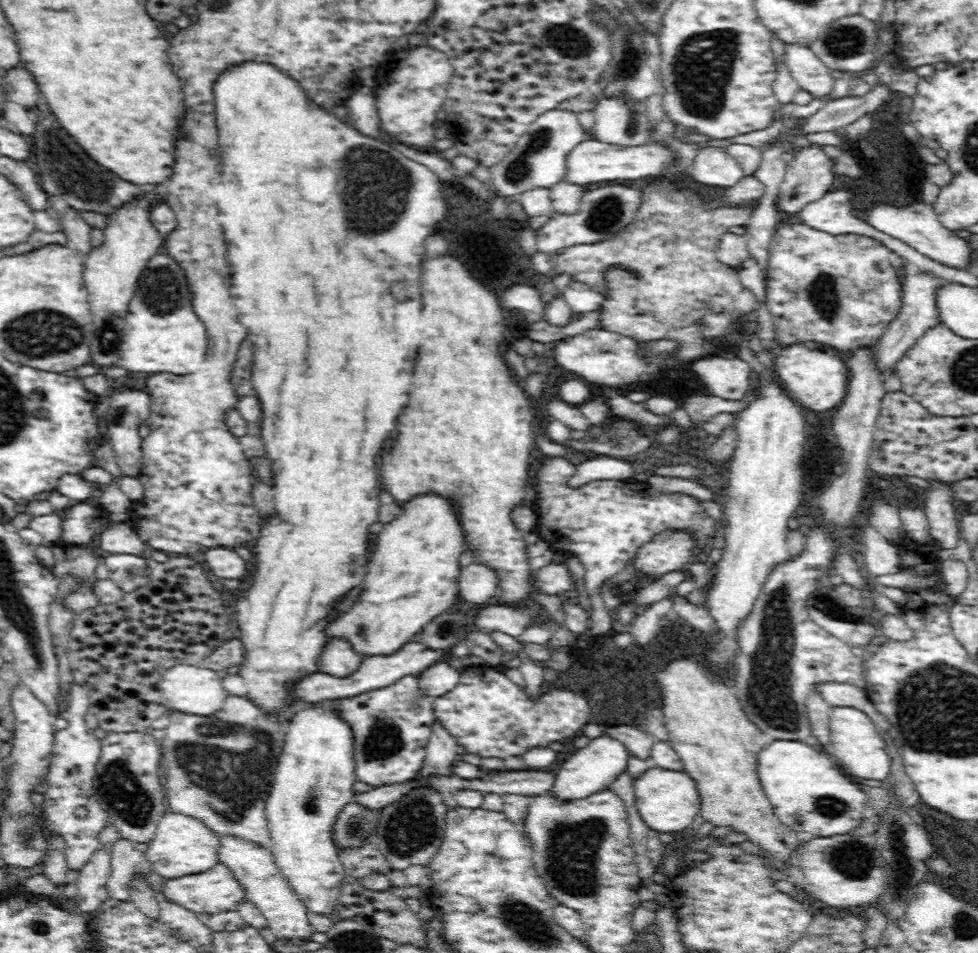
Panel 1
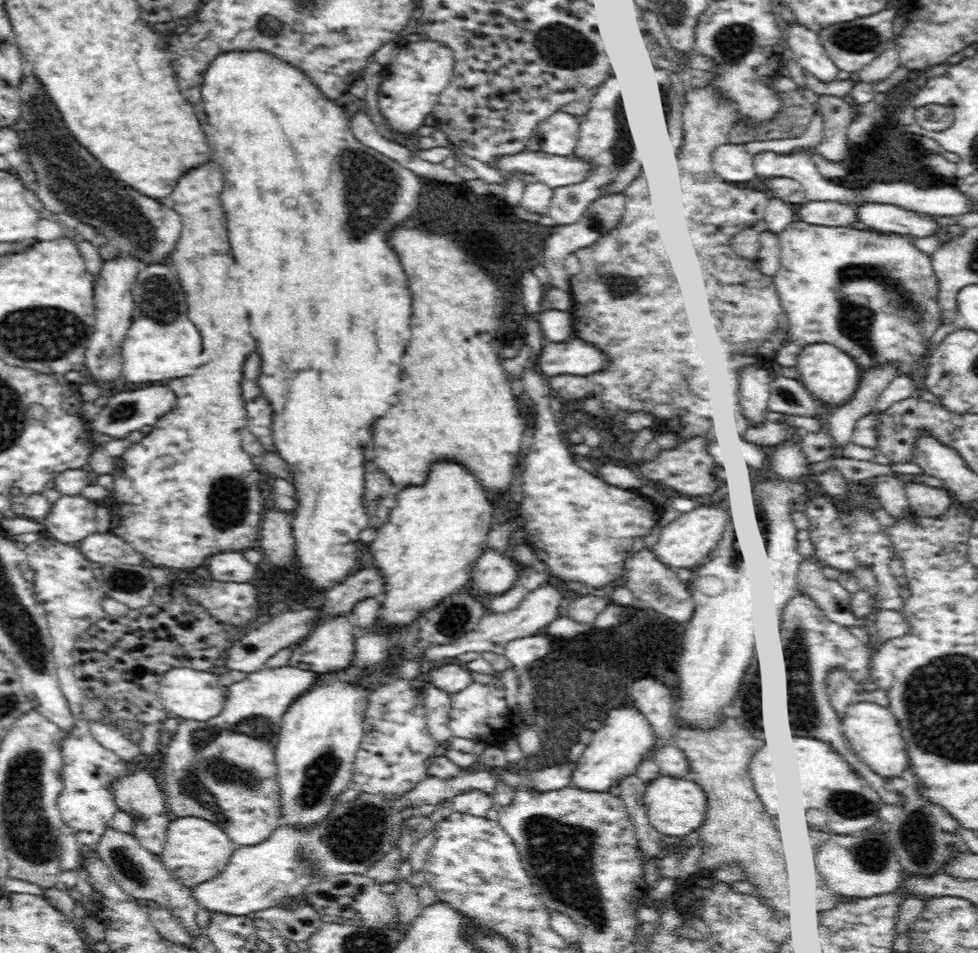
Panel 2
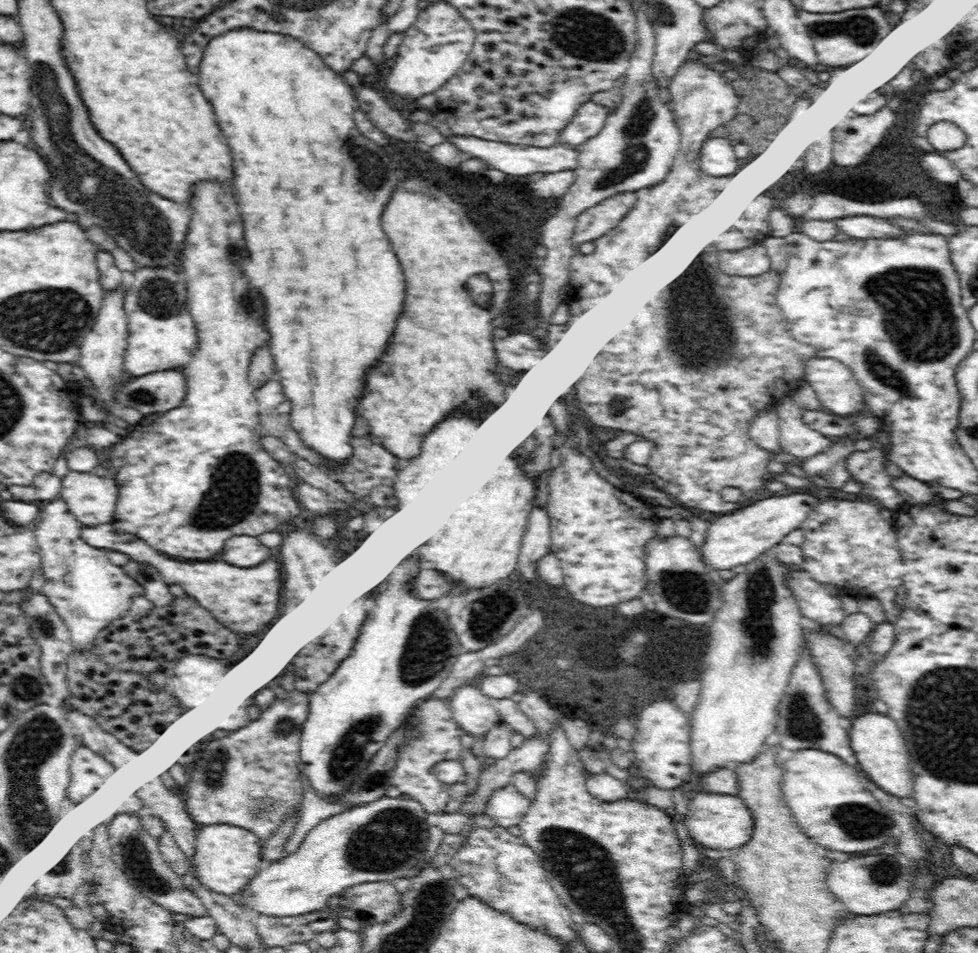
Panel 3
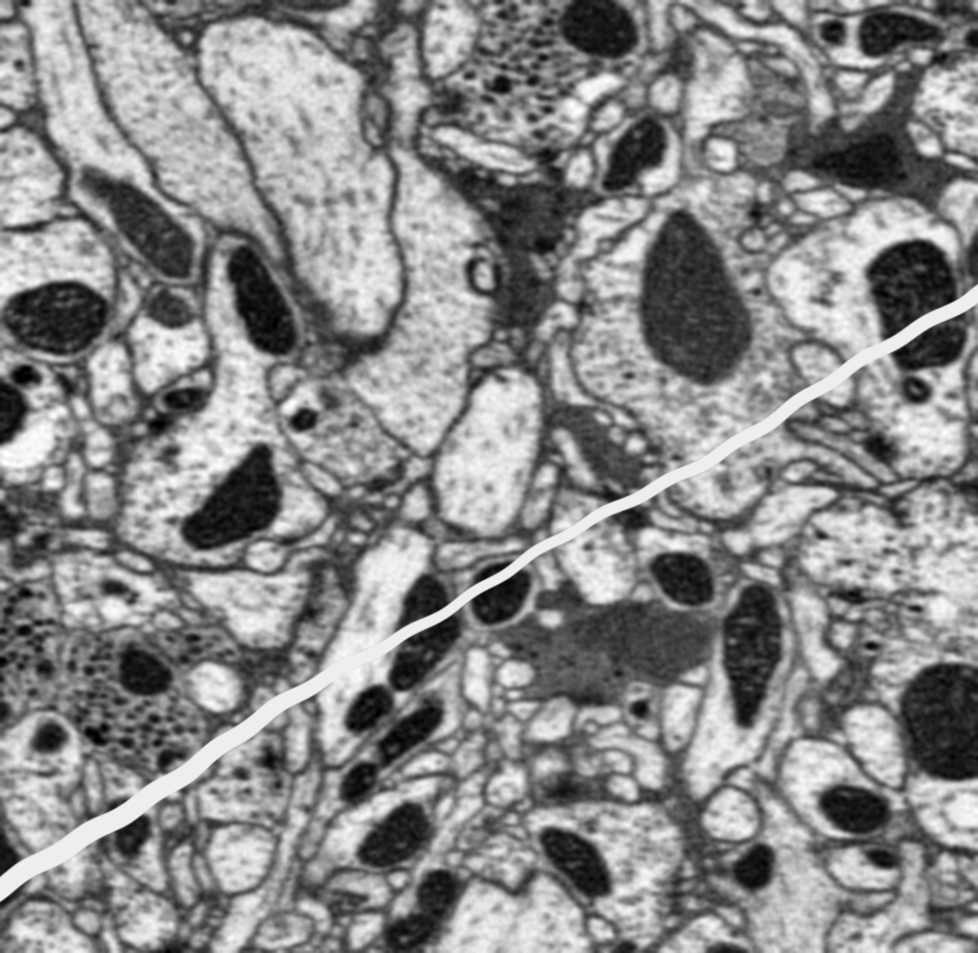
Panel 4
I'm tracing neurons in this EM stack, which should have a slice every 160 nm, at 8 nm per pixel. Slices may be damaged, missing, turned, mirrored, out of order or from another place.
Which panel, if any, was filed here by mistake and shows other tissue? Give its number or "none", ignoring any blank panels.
none

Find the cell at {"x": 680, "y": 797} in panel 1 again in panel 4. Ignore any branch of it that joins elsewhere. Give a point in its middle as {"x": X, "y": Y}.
{"x": 733, "y": 816}

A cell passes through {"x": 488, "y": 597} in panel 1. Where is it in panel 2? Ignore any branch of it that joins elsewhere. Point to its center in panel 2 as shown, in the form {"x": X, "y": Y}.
{"x": 494, "y": 572}

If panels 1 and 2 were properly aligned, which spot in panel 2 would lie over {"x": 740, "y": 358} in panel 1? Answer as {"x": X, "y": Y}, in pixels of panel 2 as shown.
{"x": 749, "y": 356}

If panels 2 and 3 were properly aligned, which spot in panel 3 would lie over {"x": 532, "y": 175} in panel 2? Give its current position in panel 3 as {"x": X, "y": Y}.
{"x": 538, "y": 163}

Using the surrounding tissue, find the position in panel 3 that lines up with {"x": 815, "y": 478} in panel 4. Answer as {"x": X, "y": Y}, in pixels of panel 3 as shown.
{"x": 821, "y": 483}

